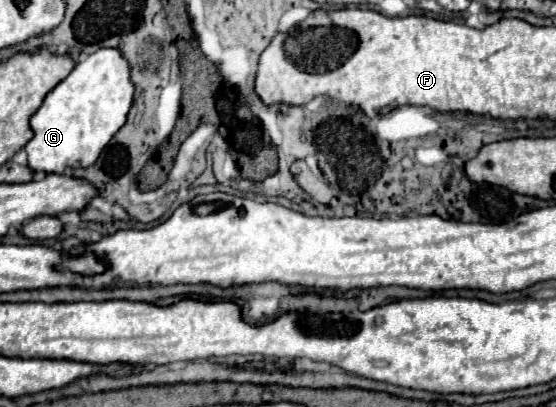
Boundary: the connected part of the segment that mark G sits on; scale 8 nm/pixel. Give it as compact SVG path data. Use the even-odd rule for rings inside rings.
M101 48L71 70L71 74L57 84L31 116L33 138L25 152L29 166L35 172L61 174L65 168L93 166L109 140L127 122L133 106L135 84L131 82L131 66L121 50Z

